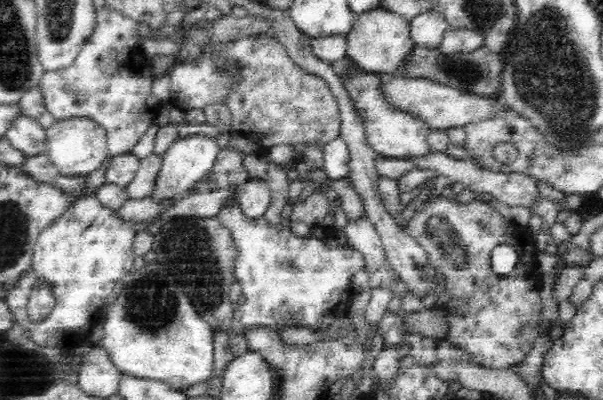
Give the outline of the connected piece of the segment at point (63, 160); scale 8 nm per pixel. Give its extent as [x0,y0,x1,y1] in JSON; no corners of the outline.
[47,117,109,175]

